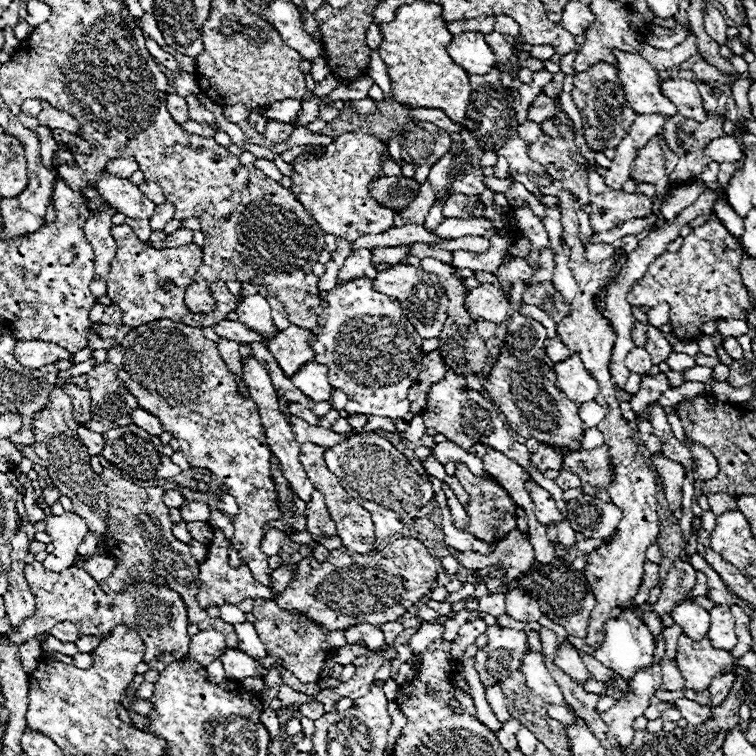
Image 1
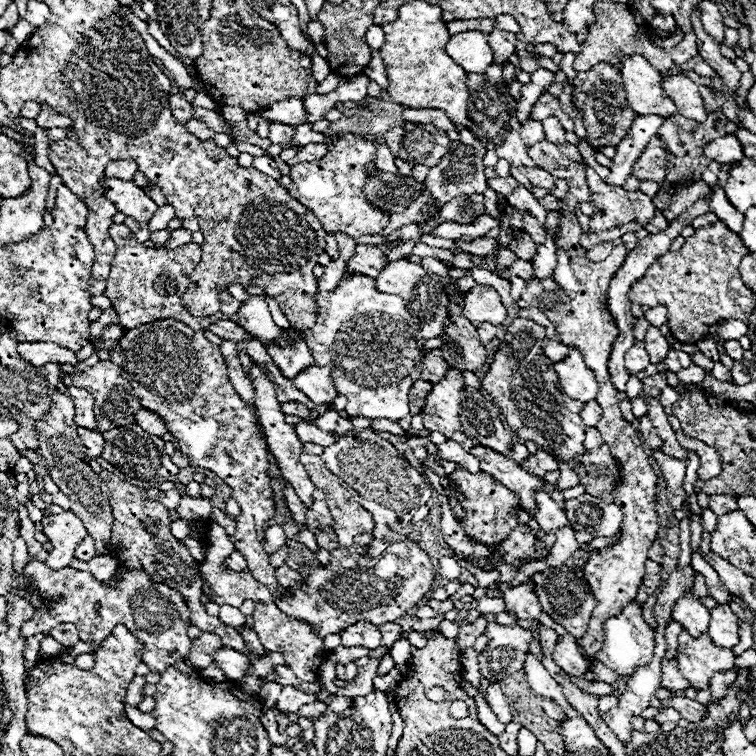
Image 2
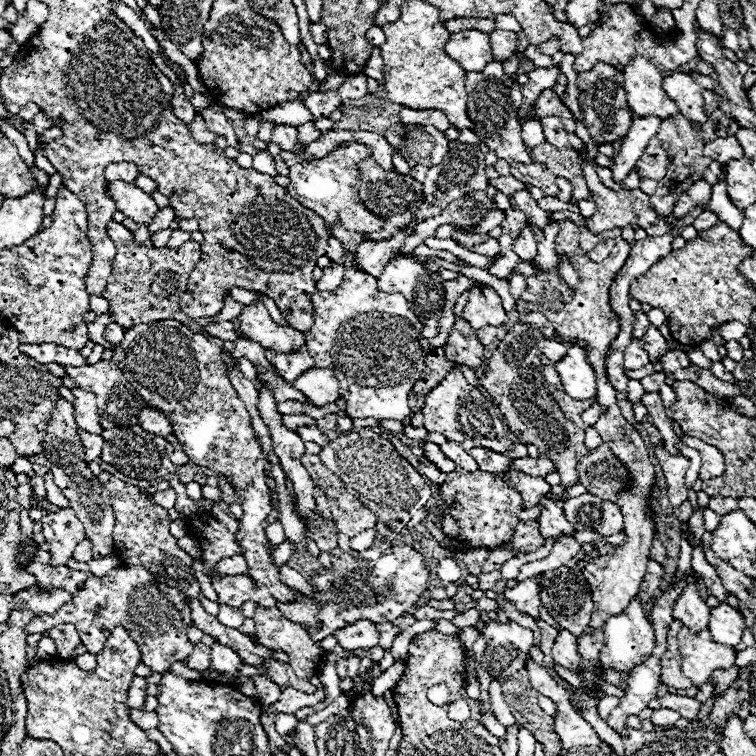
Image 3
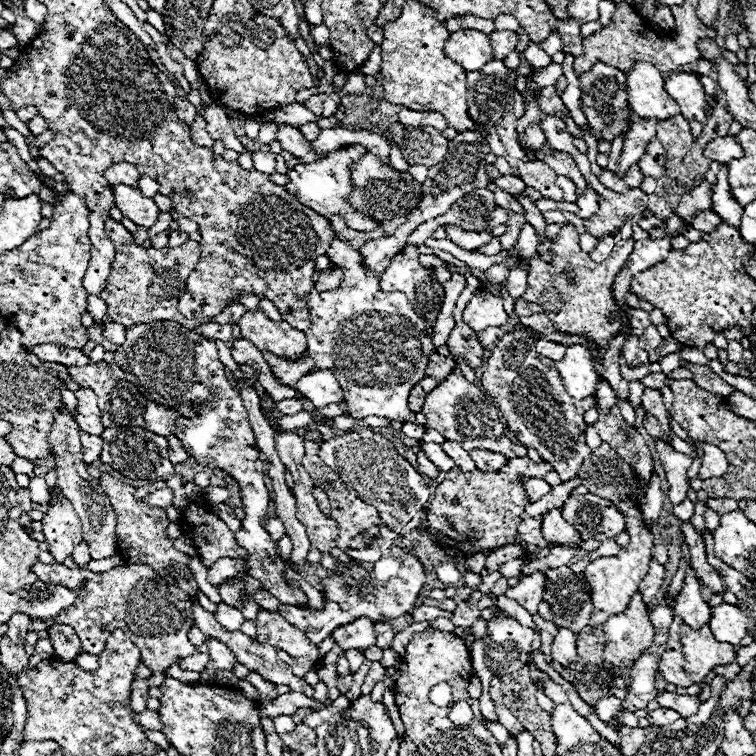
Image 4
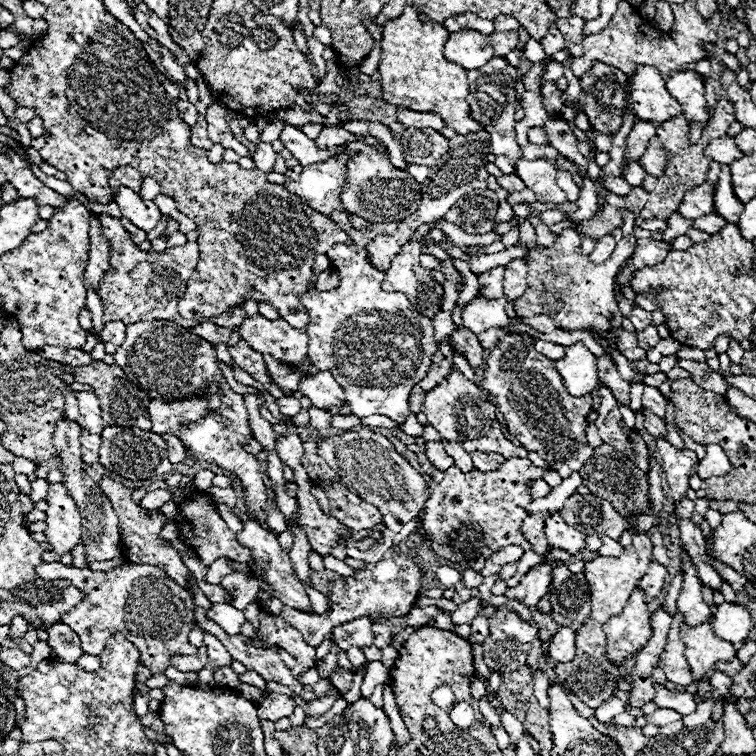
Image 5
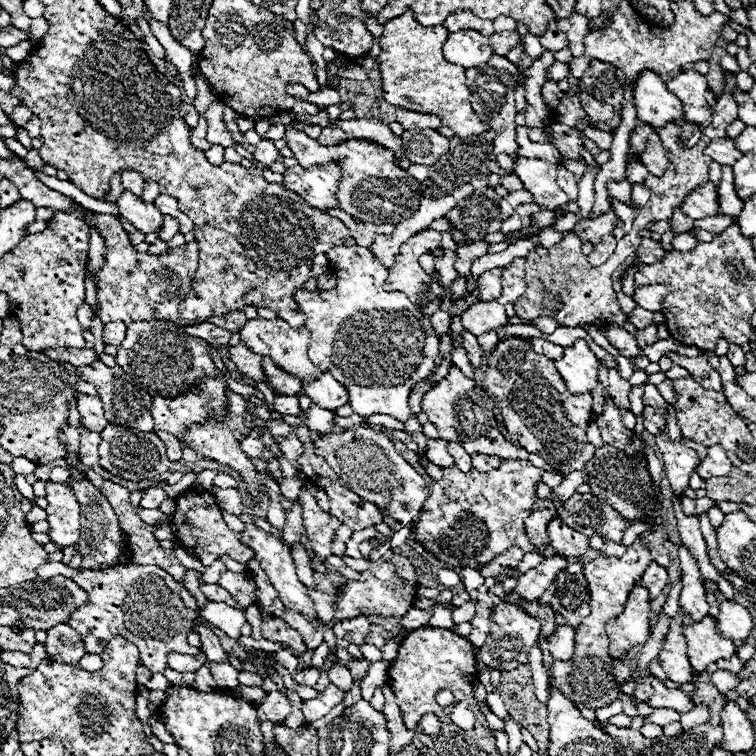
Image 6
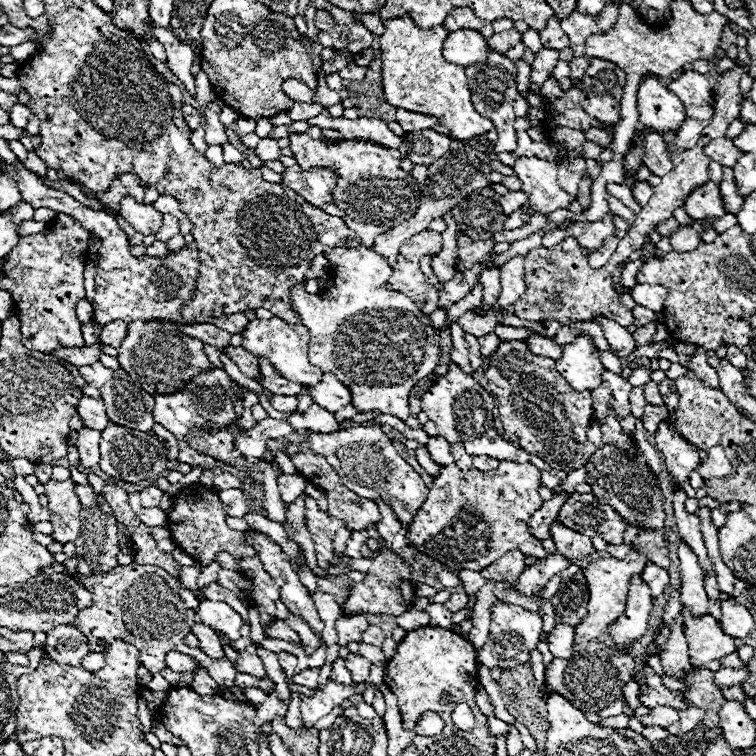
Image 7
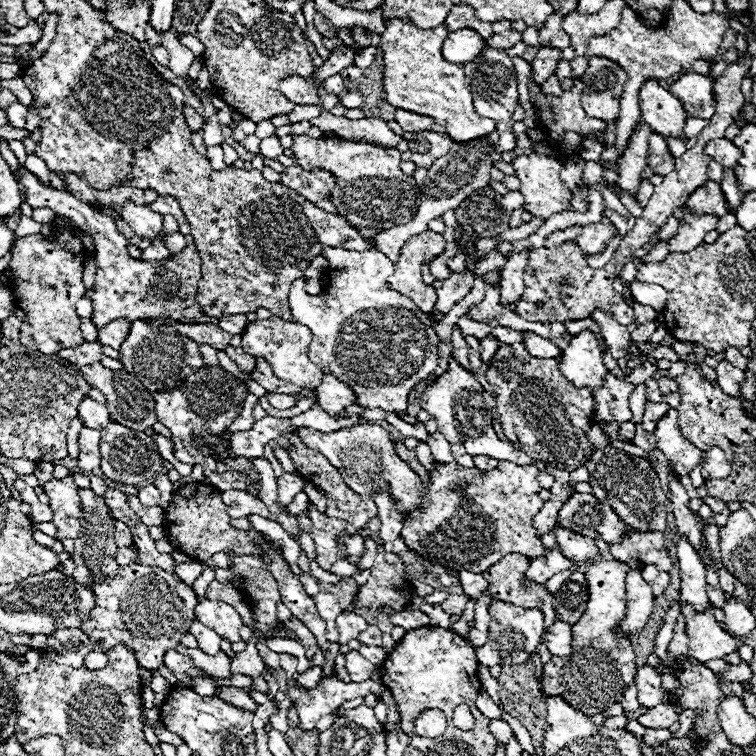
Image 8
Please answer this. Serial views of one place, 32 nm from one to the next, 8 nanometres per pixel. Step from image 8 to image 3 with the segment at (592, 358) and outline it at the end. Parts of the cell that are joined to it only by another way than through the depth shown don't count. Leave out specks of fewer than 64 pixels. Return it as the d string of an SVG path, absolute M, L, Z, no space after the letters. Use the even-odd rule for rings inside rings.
M570 346L568 354L556 362L556 372L560 374L564 392L574 400L594 400L596 398L596 374L586 362L586 354L578 346Z

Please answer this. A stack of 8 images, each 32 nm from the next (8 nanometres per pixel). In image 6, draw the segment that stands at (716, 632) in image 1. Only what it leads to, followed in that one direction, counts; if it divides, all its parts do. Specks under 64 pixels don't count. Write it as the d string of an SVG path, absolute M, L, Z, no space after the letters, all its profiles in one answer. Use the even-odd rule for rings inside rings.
M726 600L720 604L720 614L716 616L716 628L720 636L738 642L750 636L750 632L754 630L754 620L744 606Z

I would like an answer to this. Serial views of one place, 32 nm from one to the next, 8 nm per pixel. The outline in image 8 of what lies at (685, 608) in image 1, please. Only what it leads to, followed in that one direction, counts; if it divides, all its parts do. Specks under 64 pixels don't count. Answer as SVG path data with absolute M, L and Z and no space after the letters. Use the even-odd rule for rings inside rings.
M680 536L678 542L678 560L682 578L682 602L690 604L696 612L704 612L710 604L706 594L706 568L684 536Z

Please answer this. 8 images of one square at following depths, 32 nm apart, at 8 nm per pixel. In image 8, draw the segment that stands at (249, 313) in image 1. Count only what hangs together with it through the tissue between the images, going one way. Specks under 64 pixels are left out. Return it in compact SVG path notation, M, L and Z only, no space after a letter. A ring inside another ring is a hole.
M272 316L268 320L248 322L248 326L242 332L242 348L248 354L252 354L256 358L266 358L272 364L272 368L280 380L292 382L300 388L316 388L324 378L322 370L316 364L312 364L308 358L310 340L312 340L312 334L306 326L290 324L278 316Z

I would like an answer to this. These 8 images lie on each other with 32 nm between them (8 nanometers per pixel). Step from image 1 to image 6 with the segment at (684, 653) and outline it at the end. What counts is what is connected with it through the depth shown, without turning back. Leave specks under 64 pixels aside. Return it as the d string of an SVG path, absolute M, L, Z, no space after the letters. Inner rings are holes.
M684 616L682 634L686 638L686 654L690 660L690 666L694 668L694 674L700 674L708 668L708 664L718 662L720 658L730 658L736 652L736 646L732 640L722 638L716 632L714 618L706 616L702 622L692 624L688 616Z

